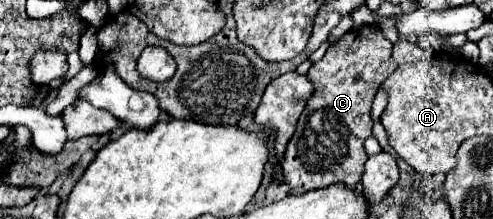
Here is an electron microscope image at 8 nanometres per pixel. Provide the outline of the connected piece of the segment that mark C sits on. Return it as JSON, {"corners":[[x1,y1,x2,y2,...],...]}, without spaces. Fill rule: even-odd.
{"corners":[[376,25,350,29,330,45,318,63,310,67,308,79,314,83,316,91,302,111,296,133,292,135,282,159,284,181,294,195,334,183,354,187,360,181,368,159,364,141,372,135,370,107,376,91,396,67,398,63,392,59,392,43]]}

